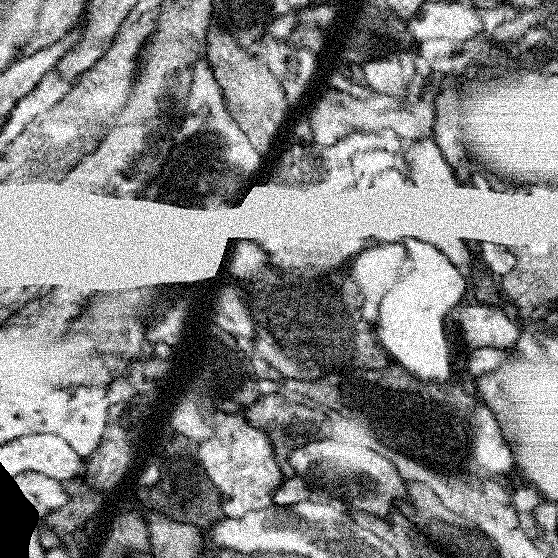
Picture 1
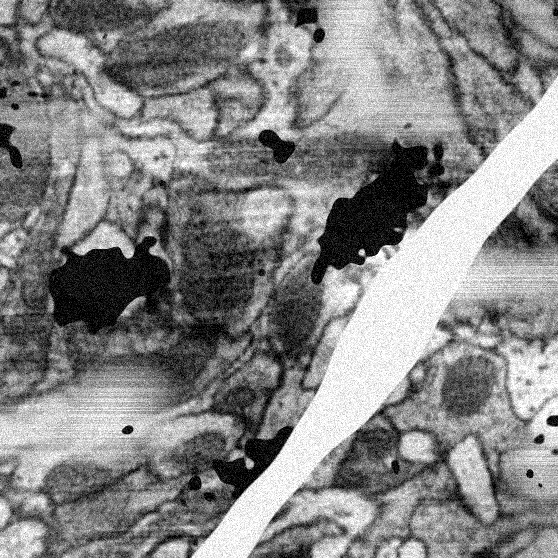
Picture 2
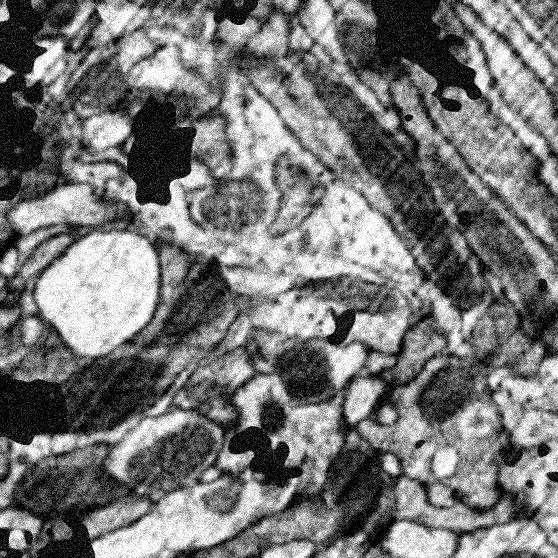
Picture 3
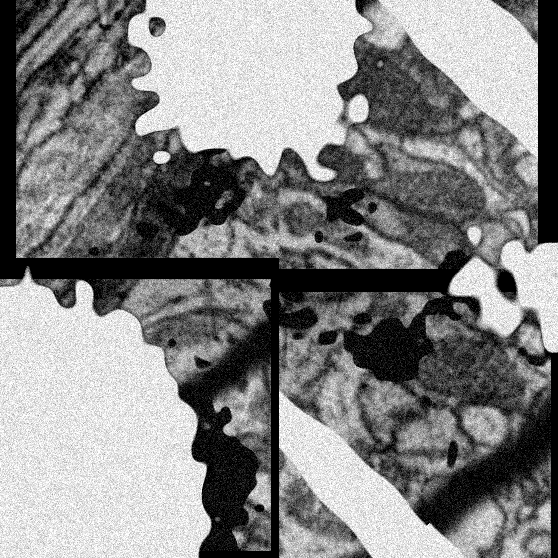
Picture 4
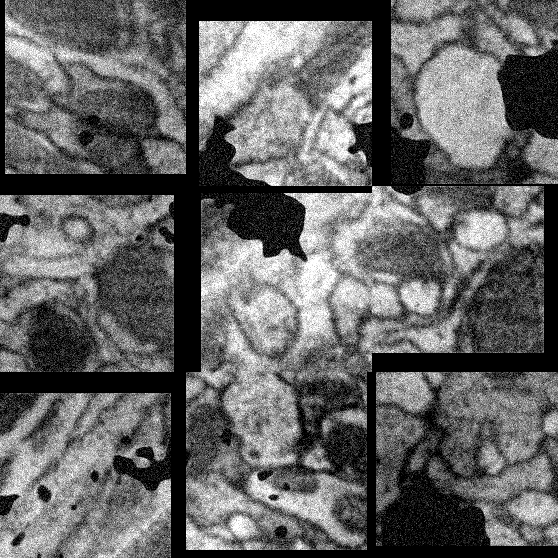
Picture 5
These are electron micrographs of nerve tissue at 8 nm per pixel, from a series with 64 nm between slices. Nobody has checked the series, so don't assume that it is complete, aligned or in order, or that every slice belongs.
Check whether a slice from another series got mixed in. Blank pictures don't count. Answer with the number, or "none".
none

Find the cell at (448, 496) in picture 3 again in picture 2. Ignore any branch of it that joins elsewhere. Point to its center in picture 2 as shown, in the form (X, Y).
(467, 464)

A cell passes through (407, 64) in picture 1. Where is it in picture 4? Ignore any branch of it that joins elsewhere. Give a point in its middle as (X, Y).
(481, 424)

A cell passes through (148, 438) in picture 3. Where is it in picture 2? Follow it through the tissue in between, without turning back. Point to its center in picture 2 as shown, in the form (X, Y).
(196, 443)

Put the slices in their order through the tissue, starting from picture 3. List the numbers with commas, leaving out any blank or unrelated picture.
3, 4, 5, 1, 2

